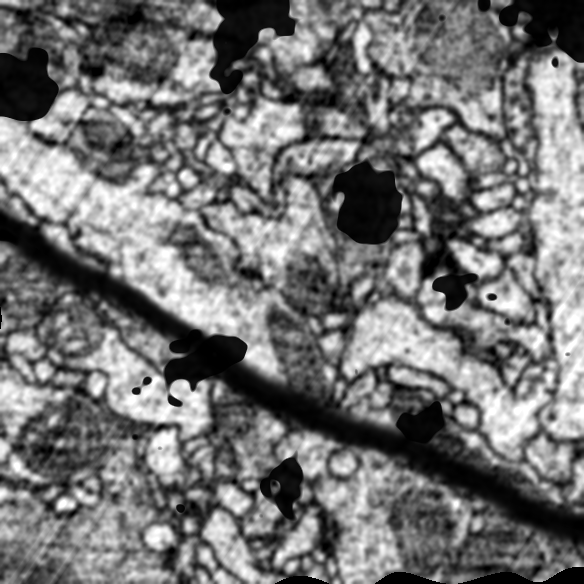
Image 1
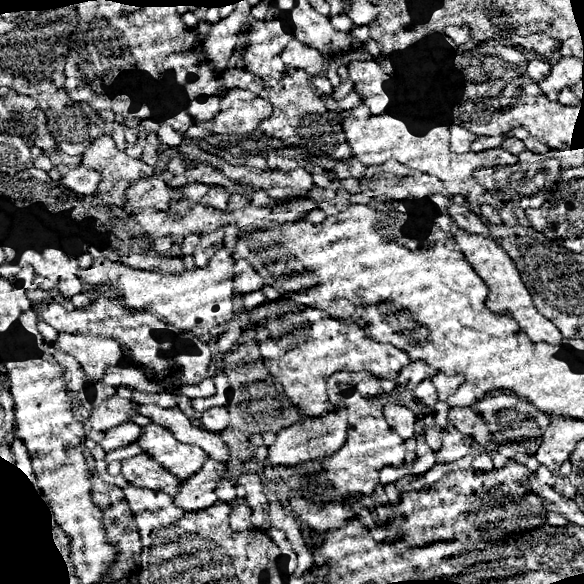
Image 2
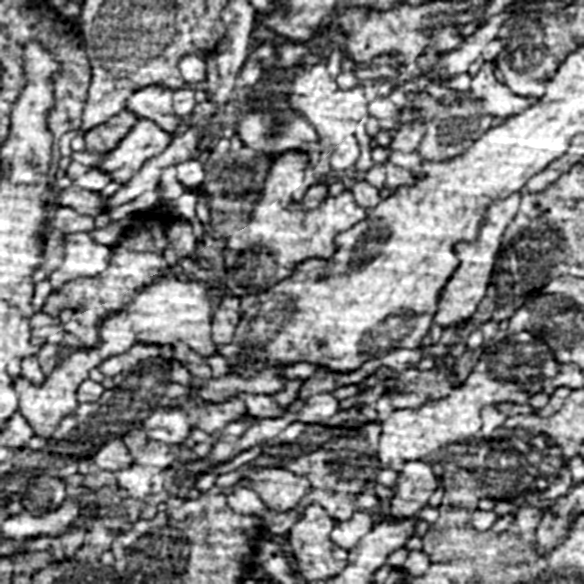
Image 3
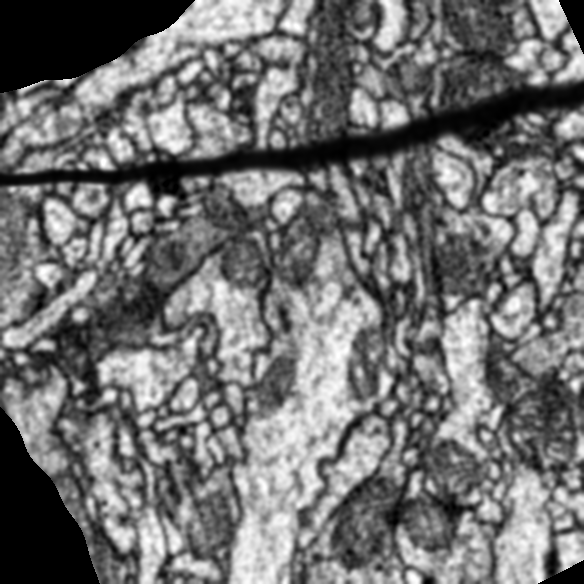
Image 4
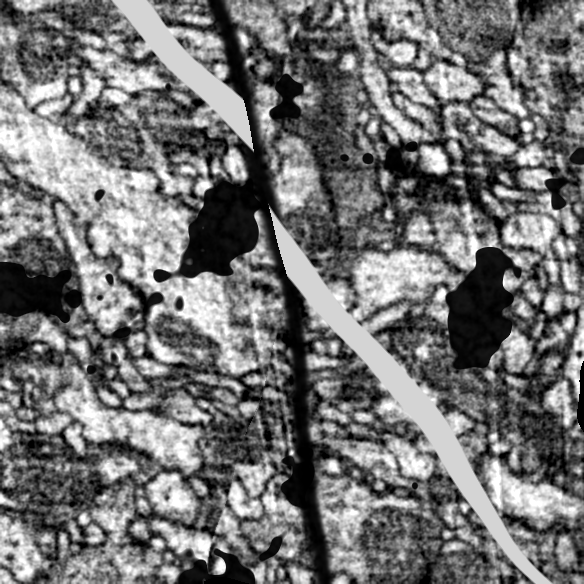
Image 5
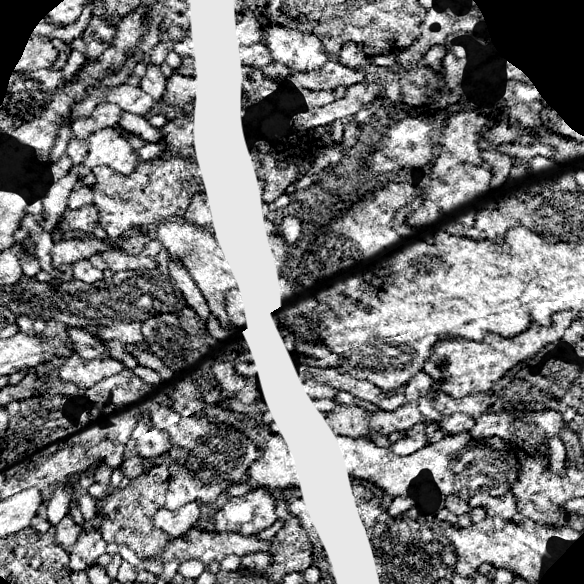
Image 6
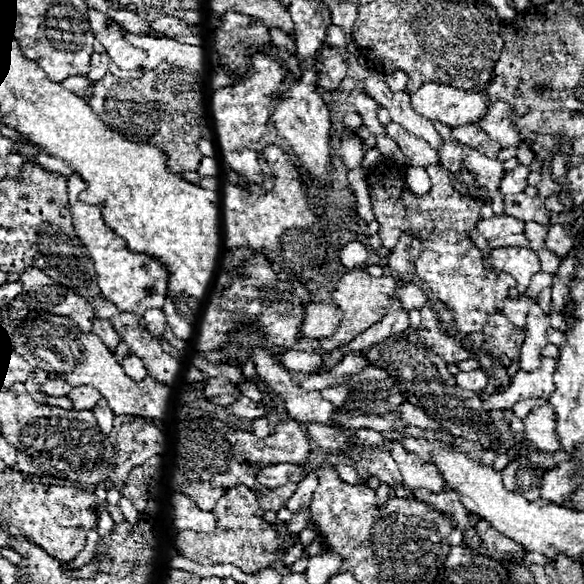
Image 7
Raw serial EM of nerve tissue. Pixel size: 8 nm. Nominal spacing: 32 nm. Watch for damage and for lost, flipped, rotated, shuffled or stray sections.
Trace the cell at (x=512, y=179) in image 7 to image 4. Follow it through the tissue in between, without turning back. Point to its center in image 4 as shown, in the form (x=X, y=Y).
(x=98, y=158)

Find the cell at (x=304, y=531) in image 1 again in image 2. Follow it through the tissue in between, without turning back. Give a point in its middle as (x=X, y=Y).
(x=223, y=35)

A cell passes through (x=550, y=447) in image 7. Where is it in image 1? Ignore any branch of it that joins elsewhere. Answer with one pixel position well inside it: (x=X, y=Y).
(x=554, y=460)

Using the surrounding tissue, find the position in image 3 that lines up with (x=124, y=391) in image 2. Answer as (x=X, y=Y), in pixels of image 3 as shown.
(x=104, y=218)

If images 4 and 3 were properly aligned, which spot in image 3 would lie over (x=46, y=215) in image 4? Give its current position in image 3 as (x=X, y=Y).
(x=138, y=92)

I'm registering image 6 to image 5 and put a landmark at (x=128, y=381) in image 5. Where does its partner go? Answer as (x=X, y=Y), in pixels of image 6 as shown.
(x=399, y=424)

